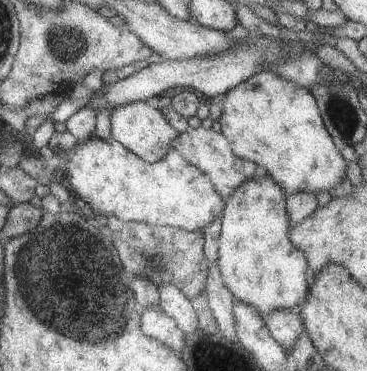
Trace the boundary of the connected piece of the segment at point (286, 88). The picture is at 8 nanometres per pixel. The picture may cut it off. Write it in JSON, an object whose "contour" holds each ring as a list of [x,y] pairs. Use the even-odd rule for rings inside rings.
{"contour":[[[261,71],[231,88],[225,95],[207,99],[212,120],[220,120],[221,132],[231,145],[235,156],[253,161],[263,167],[268,174],[281,186],[286,195],[295,192],[319,192],[339,187],[345,180],[347,161],[341,155],[341,145],[325,128],[317,100],[303,86],[275,74],[273,71]]]}

